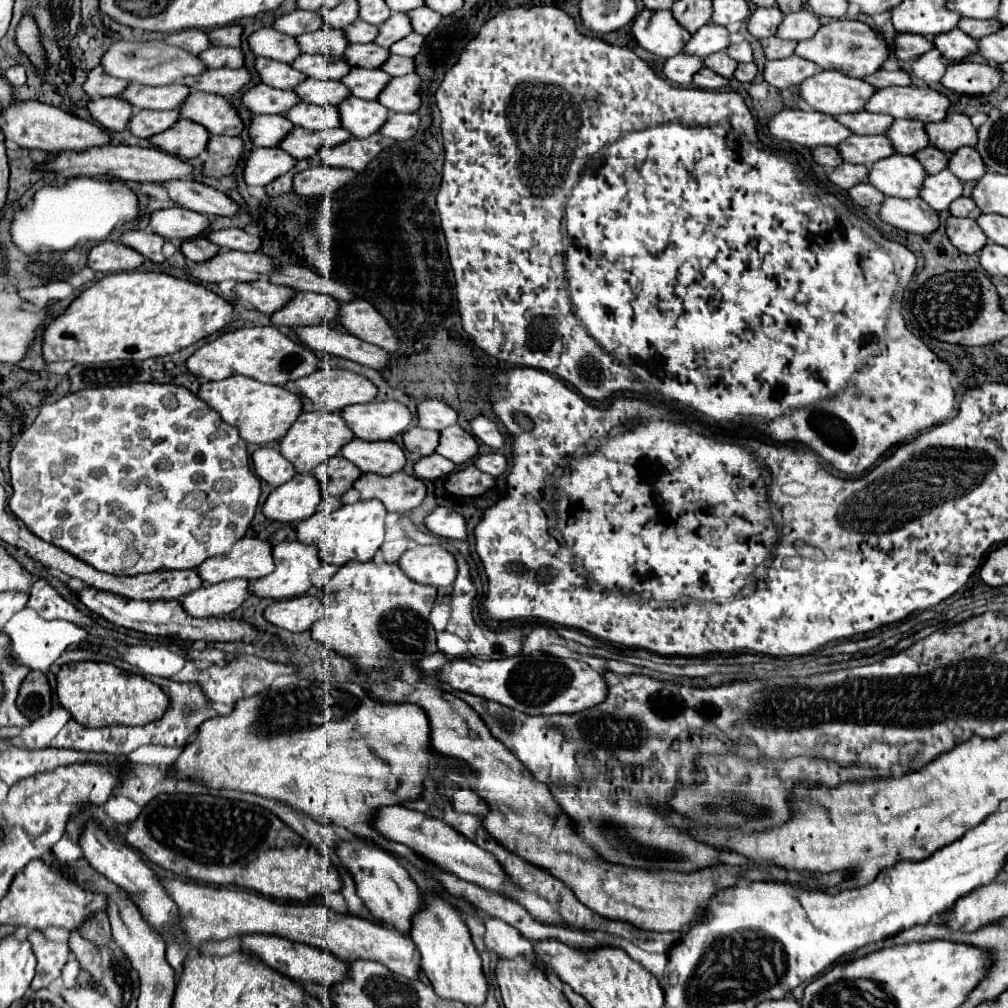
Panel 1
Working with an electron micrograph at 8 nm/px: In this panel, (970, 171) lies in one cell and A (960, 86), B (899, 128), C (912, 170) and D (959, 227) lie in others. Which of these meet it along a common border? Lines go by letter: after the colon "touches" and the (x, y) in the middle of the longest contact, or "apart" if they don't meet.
A: apart
B: apart
C: apart
D: apart

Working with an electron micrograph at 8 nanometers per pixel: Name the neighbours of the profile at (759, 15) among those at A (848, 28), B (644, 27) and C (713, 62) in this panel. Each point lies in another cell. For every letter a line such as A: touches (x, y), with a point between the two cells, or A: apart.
A: apart
B: apart
C: apart

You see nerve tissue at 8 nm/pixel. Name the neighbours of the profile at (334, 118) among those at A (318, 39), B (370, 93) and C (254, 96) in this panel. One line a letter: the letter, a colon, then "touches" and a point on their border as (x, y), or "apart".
A: apart
B: apart
C: touches (292, 106)

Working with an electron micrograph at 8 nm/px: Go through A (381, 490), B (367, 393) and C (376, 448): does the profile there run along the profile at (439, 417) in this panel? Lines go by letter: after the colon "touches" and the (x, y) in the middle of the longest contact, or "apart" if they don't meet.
A: apart
B: apart
C: apart

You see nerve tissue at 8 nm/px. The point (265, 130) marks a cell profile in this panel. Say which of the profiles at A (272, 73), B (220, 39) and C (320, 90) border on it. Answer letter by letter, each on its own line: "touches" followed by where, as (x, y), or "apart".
A: apart
B: apart
C: apart

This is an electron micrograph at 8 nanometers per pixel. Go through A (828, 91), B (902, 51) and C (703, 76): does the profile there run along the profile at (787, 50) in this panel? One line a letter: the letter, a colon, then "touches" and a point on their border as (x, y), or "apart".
A: apart
B: apart
C: apart

